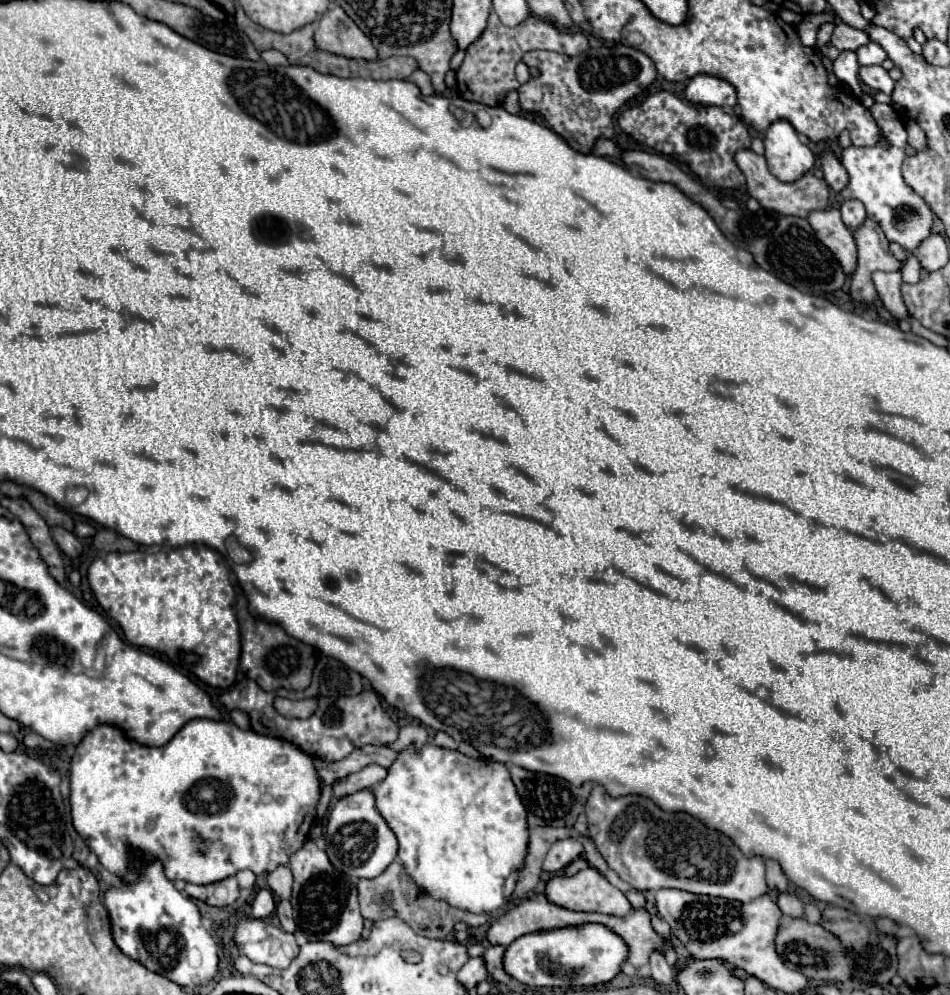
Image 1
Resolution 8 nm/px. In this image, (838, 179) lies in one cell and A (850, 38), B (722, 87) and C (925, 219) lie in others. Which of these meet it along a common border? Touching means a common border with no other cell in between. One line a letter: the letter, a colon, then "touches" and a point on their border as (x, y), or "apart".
A: apart
B: apart
C: touches (847, 174)

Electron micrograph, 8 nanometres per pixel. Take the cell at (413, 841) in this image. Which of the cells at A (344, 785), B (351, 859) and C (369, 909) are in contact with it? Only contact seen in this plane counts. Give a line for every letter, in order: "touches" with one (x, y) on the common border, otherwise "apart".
A: touches (381, 781)
B: touches (385, 821)
C: touches (438, 898)

